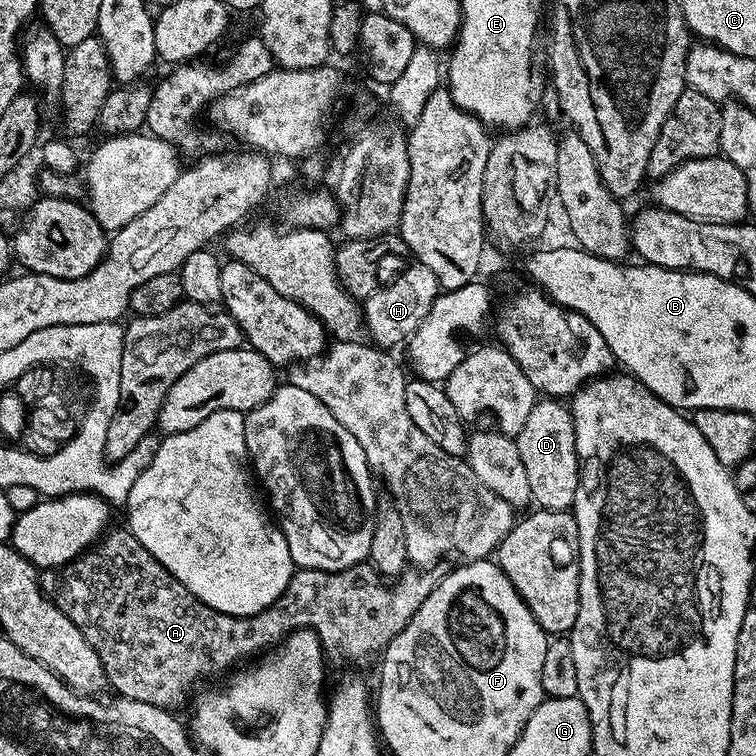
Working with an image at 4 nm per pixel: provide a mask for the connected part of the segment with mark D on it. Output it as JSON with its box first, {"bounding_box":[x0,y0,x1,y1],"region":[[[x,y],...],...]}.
{"bounding_box":[515,399,582,512],"region":[[[537,399],[534,410],[526,417],[526,426],[515,436],[522,466],[526,466],[526,478],[530,481],[533,501],[539,502],[548,488],[556,492],[560,500],[548,500],[542,504],[546,512],[567,512],[575,505],[578,486],[582,483],[582,461],[576,453],[576,431],[572,426],[572,414],[559,399]]]}

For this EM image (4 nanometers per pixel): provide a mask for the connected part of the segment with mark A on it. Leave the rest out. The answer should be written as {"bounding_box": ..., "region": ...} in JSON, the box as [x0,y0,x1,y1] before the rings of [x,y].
{"bounding_box":[40,531,442,710],"region":[[[109,531],[99,543],[89,548],[88,551],[83,552],[77,560],[71,560],[69,564],[64,565],[62,568],[41,571],[40,586],[44,589],[44,593],[48,595],[48,599],[53,600],[58,606],[58,610],[62,610],[62,614],[66,614],[70,618],[70,622],[74,622],[74,626],[78,626],[78,630],[82,630],[86,642],[90,642],[90,646],[94,646],[98,658],[102,658],[102,666],[108,675],[109,685],[111,685],[113,689],[116,687],[117,690],[120,691],[117,693],[119,693],[123,699],[150,702],[150,706],[158,706],[159,708],[167,708],[169,710],[176,710],[179,704],[186,703],[188,700],[188,691],[190,691],[203,676],[216,676],[219,672],[224,671],[224,673],[227,673],[229,670],[243,665],[249,658],[259,657],[261,654],[275,649],[293,630],[311,630],[315,632],[316,635],[320,637],[321,645],[323,645],[329,653],[331,653],[330,651],[341,652],[342,655],[349,656],[352,660],[364,660],[374,652],[376,652],[376,654],[383,653],[384,649],[388,647],[388,643],[407,626],[410,622],[410,618],[414,618],[418,606],[422,606],[422,602],[426,602],[426,598],[436,588],[437,584],[440,583],[442,575],[441,569],[438,570],[436,566],[428,566],[423,570],[408,570],[395,582],[389,583],[392,585],[387,588],[386,585],[380,584],[380,582],[382,582],[381,577],[378,575],[376,569],[371,566],[353,566],[340,572],[323,572],[321,569],[300,568],[299,570],[293,571],[286,590],[269,608],[253,616],[231,616],[230,614],[222,614],[218,610],[206,606],[197,596],[190,594],[190,590],[186,590],[186,586],[182,586],[182,582],[178,582],[178,578],[174,578],[174,574],[170,574],[170,570],[166,570],[166,566],[162,566],[162,562],[158,562],[158,558],[154,558],[154,554],[150,554],[150,550],[146,550],[146,546],[142,546],[142,542],[138,542],[138,538],[132,535],[131,531],[123,531],[124,532]]]}

